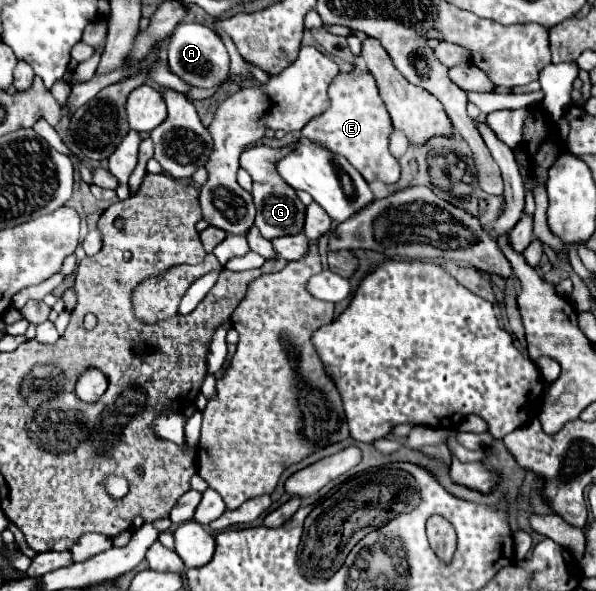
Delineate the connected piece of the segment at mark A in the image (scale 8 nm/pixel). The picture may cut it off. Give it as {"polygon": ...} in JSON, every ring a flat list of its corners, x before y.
{"polygon":[[181,22,169,36,167,56,169,56,169,68,177,76,181,76,185,82,197,88,213,88,221,84,229,72,229,54,227,54,225,44,209,26,203,26,203,24]]}

